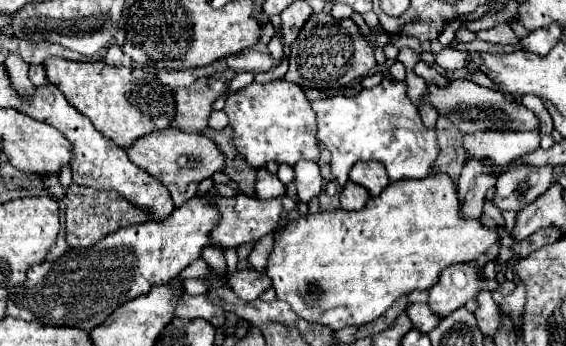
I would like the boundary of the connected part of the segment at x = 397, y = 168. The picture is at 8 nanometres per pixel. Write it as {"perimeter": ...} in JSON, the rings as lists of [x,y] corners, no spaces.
{"perimeter":[[[383,79],[373,89],[363,89],[355,97],[331,97],[311,101],[317,113],[317,141],[331,151],[331,169],[335,181],[345,185],[349,171],[357,159],[381,161],[391,181],[401,177],[423,179],[431,173],[439,155],[437,127],[425,127],[417,107],[407,97],[405,81]]]}

